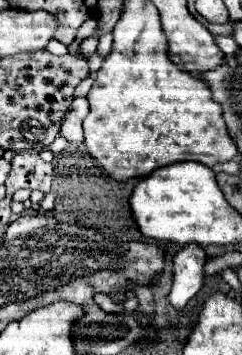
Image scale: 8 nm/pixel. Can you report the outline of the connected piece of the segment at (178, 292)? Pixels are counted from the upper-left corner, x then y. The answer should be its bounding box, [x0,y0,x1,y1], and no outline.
[169,242,205,308]

